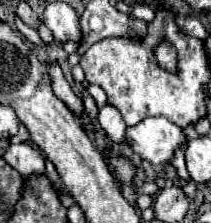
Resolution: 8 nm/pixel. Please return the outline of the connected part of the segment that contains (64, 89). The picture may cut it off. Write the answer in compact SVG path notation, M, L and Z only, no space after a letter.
M54 63L54 65L48 65L48 73L50 73L50 77L52 77L54 93L56 93L76 115L80 115L80 113L82 113L82 101L80 101L80 97L76 97L74 91L70 89L68 81L66 81L64 75L62 75L62 69Z

